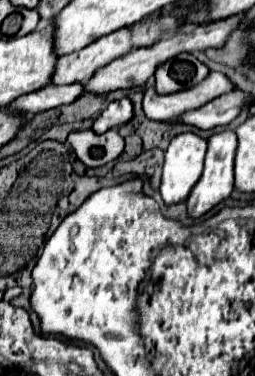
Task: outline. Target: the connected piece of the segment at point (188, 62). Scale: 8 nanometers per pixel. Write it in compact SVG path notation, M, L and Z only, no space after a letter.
M180 54L178 58L158 66L154 78L156 78L156 90L160 94L172 94L180 90L188 90L202 82L208 76L208 66L202 64L192 54Z

